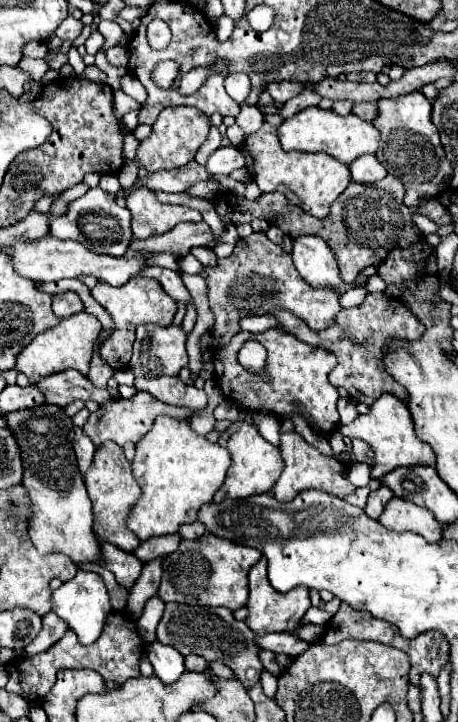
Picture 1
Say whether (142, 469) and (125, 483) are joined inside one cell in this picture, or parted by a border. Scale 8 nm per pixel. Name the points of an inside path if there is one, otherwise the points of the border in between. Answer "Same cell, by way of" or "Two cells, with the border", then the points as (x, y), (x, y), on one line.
Two cells, with the border (132, 461), (132, 473), (137, 484), (141, 487), (141, 497), (129, 510), (126, 523), (131, 532), (141, 542)

